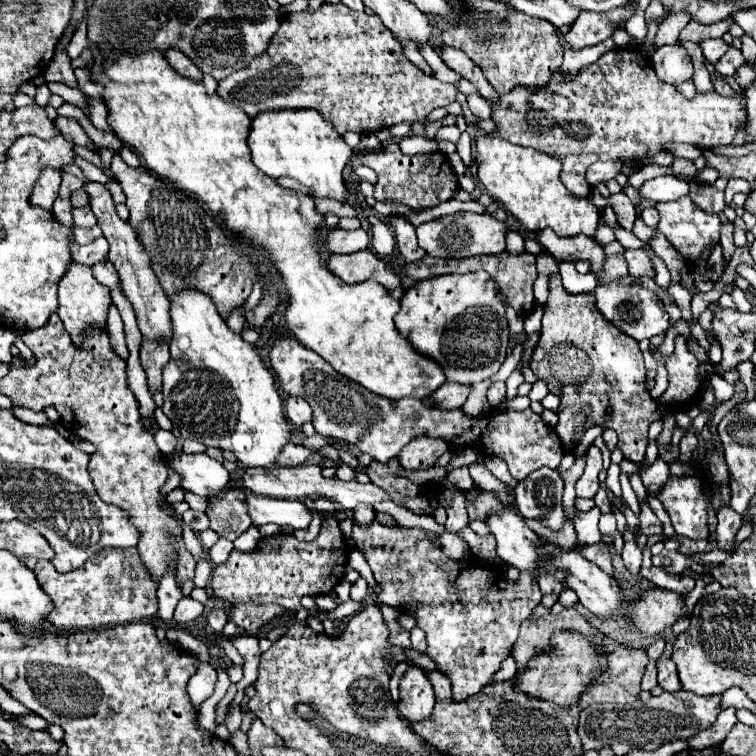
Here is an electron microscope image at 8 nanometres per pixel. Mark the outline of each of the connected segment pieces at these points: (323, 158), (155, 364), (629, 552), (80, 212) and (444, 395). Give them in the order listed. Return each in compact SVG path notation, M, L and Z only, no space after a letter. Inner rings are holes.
M284 109L260 113L252 121L248 137L254 165L270 177L292 177L310 189L312 197L334 199L346 203L348 189L344 185L342 171L352 157L346 141L334 131L334 127L312 109Z
M142 339L140 363L146 373L148 389L152 395L162 391L162 369L170 359L168 347L170 347L170 343L148 343L148 339Z
M625 527L624 530L624 549L622 549L622 559L624 565L630 573L638 573L640 571L640 563L642 563L642 549L636 545L636 539L632 537L632 533Z
M90 207L74 209L74 211L72 211L72 217L74 217L74 227L90 229L90 227L94 227L94 225L96 225L96 217L94 217L94 213L90 211Z
M444 383L430 395L430 399L432 399L432 403L436 403L438 407L444 407L444 411L448 411L448 409L462 407L468 393L470 393L470 387L464 387L458 383Z

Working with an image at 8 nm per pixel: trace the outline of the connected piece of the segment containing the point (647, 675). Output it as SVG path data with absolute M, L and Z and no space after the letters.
M649 659L642 677L642 689L644 689L644 691L650 691L650 689L656 687L656 685L658 685L658 681L656 681L656 663Z

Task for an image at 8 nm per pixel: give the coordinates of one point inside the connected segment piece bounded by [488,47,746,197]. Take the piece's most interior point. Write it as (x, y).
(616, 109)

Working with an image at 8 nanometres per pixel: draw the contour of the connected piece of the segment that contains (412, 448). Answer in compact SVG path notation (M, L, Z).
M420 435L420 439L412 439L412 443L400 451L398 461L406 469L428 469L444 451L448 451L448 443L444 443L444 439Z

